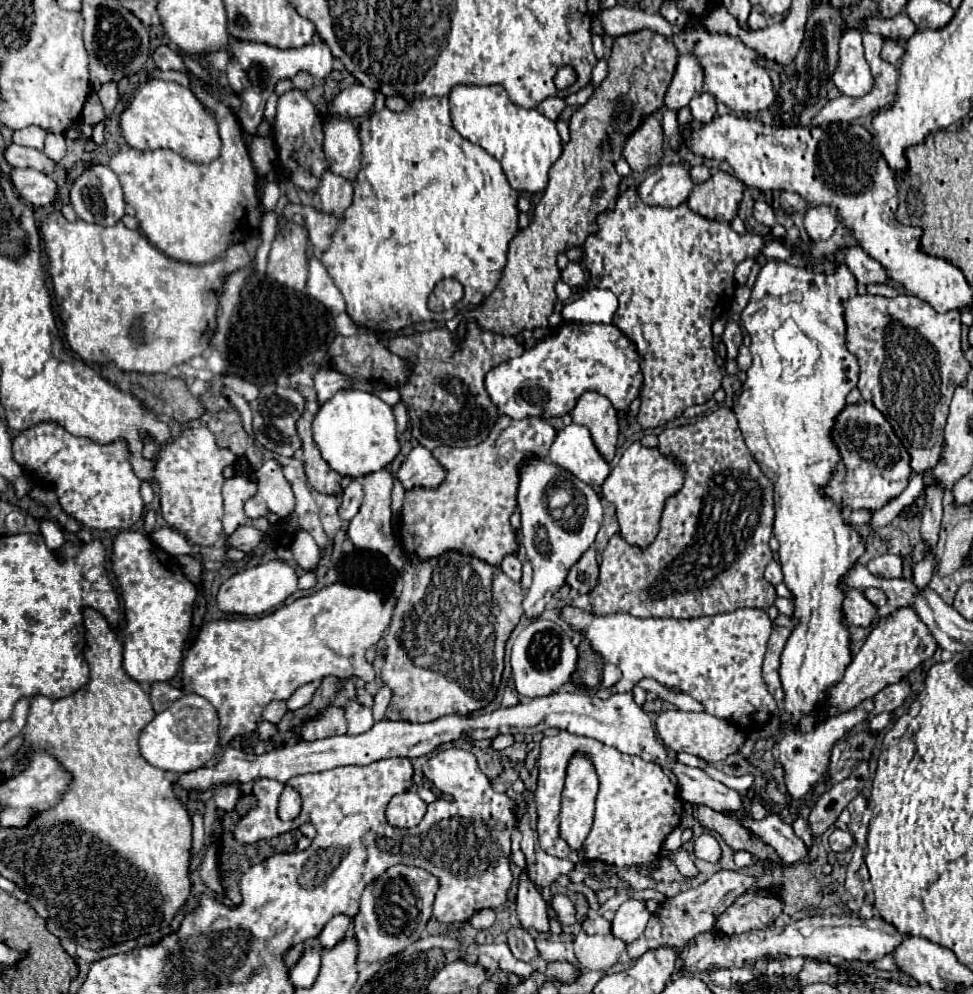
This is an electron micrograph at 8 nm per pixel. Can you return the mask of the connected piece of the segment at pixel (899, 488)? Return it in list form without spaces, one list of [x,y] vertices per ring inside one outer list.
[[[848,405],[846,411],[838,415],[834,441],[838,443],[842,463],[838,465],[838,471],[834,473],[834,479],[828,483],[828,487],[824,487],[824,493],[832,497],[834,503],[844,503],[844,511],[878,511],[906,489],[910,479],[910,455],[902,449],[890,423],[874,405]]]

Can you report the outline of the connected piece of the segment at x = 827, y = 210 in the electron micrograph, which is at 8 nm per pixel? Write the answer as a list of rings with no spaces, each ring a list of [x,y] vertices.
[[[816,205],[806,209],[804,229],[812,241],[830,239],[838,225],[838,209],[834,205]]]

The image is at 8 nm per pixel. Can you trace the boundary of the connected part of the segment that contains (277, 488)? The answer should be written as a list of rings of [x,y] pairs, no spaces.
[[[270,459],[258,469],[258,491],[246,501],[246,515],[258,519],[266,513],[278,513],[288,517],[294,509],[294,493],[290,483],[284,479],[280,465]]]

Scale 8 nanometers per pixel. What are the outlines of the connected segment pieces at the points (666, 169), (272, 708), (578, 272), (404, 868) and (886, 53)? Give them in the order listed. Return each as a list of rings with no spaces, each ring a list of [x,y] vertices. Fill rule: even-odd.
[[[660,165],[652,175],[648,175],[638,193],[646,205],[678,207],[688,201],[696,183],[684,165]]]
[[[272,701],[272,703],[268,703],[266,705],[266,709],[264,709],[264,721],[270,721],[270,723],[278,723],[282,717],[284,717],[284,713],[286,713],[288,709],[286,709],[286,703],[284,701]]]
[[[568,263],[568,267],[562,271],[562,281],[570,287],[582,287],[584,281],[584,271],[578,263]]]
[[[394,865],[386,869],[374,883],[370,883],[362,893],[360,911],[354,917],[358,961],[384,961],[420,939],[420,933],[432,917],[432,905],[438,893],[438,885],[440,883],[432,873],[408,865]]]
[[[886,39],[886,47],[882,47],[882,57],[886,57],[884,61],[898,65],[898,59],[902,57],[902,45],[898,45],[894,39]]]

